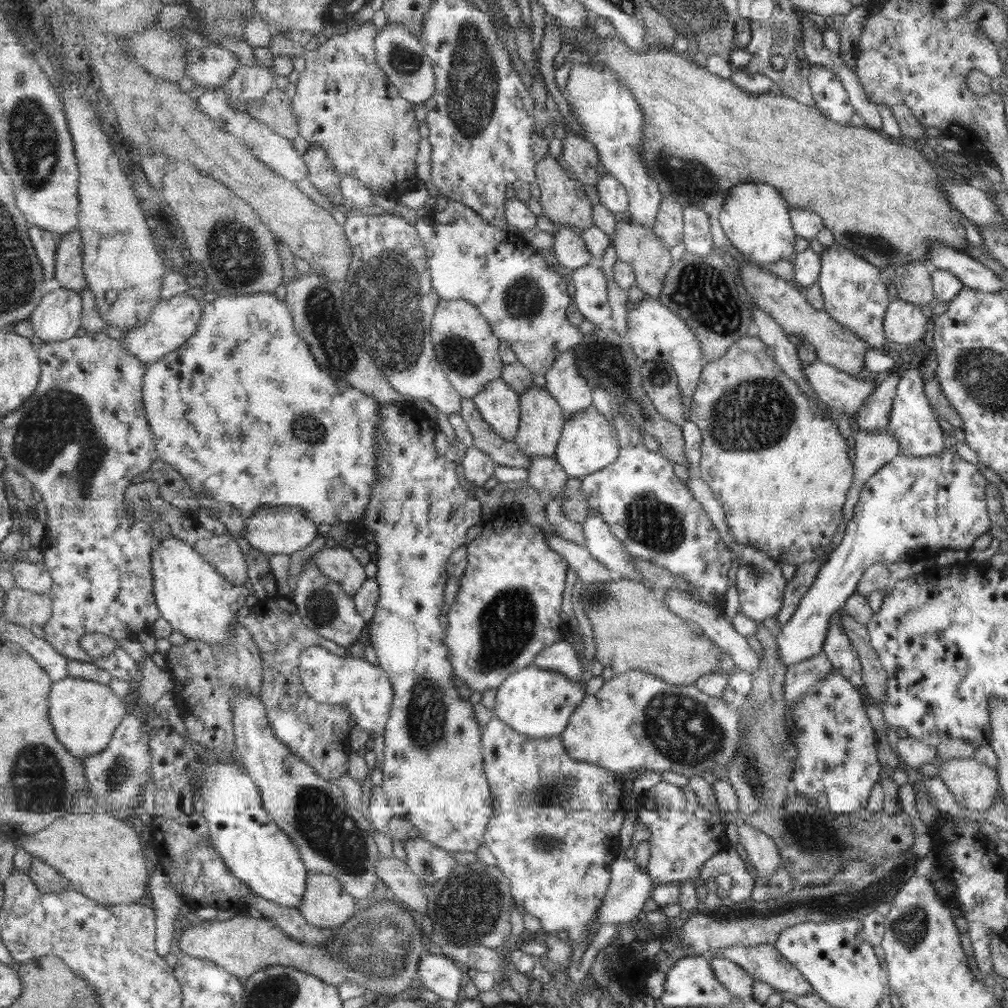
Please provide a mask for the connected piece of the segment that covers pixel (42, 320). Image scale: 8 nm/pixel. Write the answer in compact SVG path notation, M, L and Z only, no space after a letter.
M59 287L45 294L29 318L35 335L47 341L62 341L81 333L83 304L76 290Z

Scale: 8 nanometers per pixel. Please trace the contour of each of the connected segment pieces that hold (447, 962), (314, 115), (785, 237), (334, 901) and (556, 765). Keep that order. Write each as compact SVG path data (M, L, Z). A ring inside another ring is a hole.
M426 952L419 966L419 980L425 984L425 988L433 991L441 999L454 1002L460 1000L463 972L454 961L443 954L435 955Z
M365 23L349 32L328 37L314 51L306 52L306 67L300 73L292 101L300 136L310 144L324 148L342 179L357 178L373 194L400 200L407 192L421 186L422 181L417 175L417 155L422 139L419 134L420 120L416 117L416 104L402 97L398 87L379 66L375 48L378 33L375 24Z
M741 182L741 184L731 186L727 198L721 202L721 210L716 218L726 239L739 254L743 254L754 263L766 265L781 259L792 260L796 253L793 250L796 235L790 224L788 208L785 200L774 187L759 182Z
M308 875L306 895L299 906L303 916L317 928L341 929L361 904L357 904L335 875Z
M496 716L492 717L482 731L482 751L486 764L486 775L490 783L491 793L494 795L494 816L491 817L490 825L487 827L485 845L491 849L491 852L496 856L497 866L510 880L515 904L523 906L526 912L540 920L544 935L565 931L568 933L575 953L584 952L601 926L601 924L598 924L597 911L601 908L603 899L607 894L608 884L612 877L612 866L620 849L619 830L623 826L623 820L627 818L626 803L624 802L625 791L623 789L624 777L612 770L607 770L607 767L595 763L576 761L568 753L561 736L546 739L531 738L511 729L511 726L508 726Z

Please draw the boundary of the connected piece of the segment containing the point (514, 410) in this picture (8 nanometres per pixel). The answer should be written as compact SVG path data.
M495 379L472 399L497 434L505 440L516 440L522 416L521 394L510 383Z

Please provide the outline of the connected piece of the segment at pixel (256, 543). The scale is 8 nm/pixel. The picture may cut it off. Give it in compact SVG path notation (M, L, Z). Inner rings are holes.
M263 506L259 507L252 517L246 519L244 538L251 547L262 553L294 555L305 551L309 546L318 545L317 523L309 518L301 506Z

